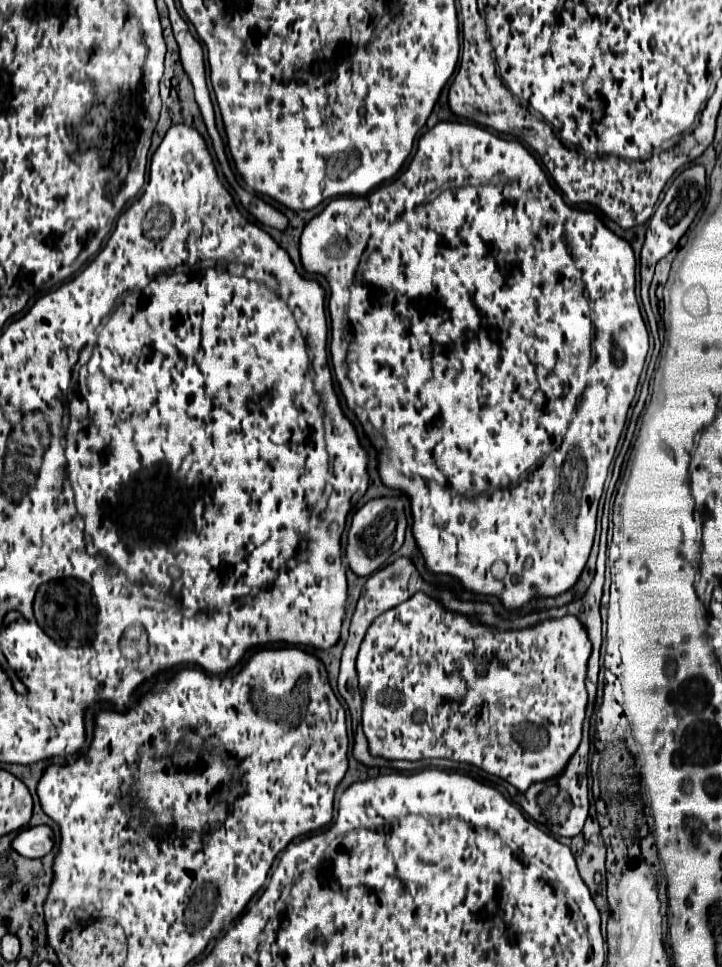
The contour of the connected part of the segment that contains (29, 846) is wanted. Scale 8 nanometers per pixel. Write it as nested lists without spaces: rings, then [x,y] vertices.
[[[39,825],[39,827],[31,827],[21,831],[15,841],[13,841],[13,849],[23,855],[23,857],[45,857],[55,845],[55,835],[53,829],[47,825]]]

